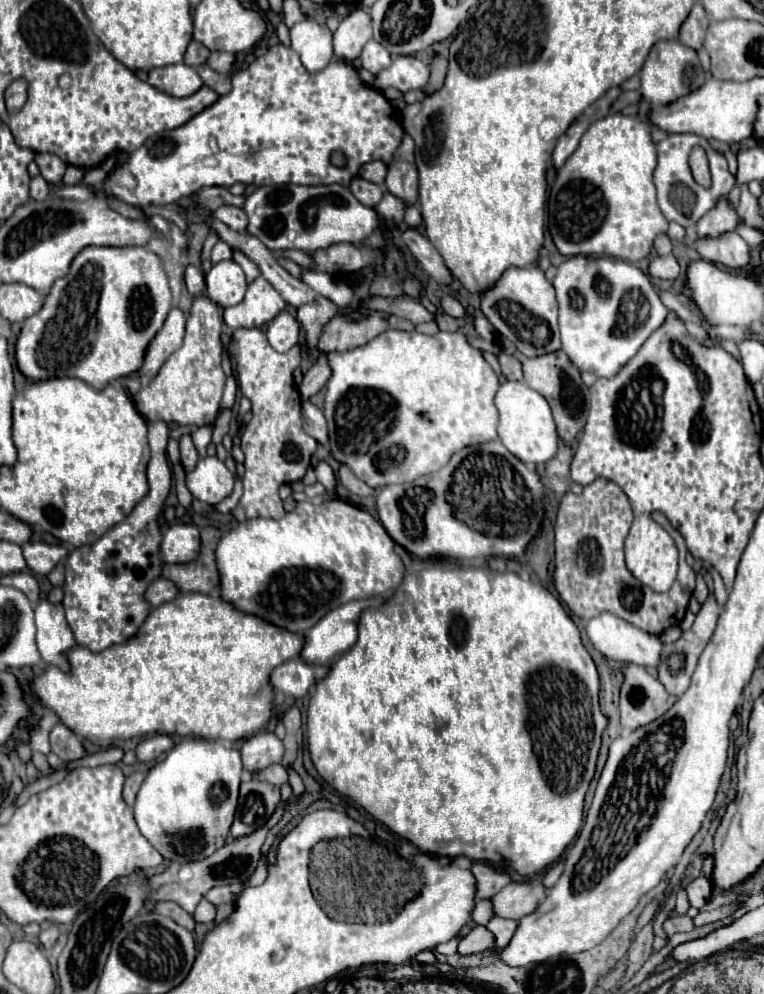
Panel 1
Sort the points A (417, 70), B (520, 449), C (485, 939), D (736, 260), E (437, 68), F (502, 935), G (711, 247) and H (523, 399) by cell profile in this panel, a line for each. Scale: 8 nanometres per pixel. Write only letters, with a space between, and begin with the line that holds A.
A
B H
C
D G
E
F

